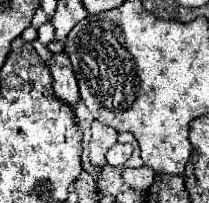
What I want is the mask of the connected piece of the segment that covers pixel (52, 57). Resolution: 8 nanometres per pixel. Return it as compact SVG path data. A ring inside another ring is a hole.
M33 41L33 47L51 71L55 95L69 105L75 105L77 99L79 99L79 85L77 85L77 79L73 75L73 67L71 67L69 57L65 55L65 51L63 53L51 53L39 41Z

